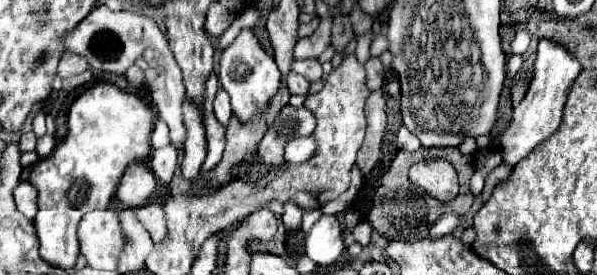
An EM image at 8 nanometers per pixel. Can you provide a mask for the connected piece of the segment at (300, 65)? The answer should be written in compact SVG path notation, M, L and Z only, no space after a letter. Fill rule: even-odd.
M306 59L306 61L292 61L292 71L304 75L309 82L320 81L322 79L322 67L316 59Z

